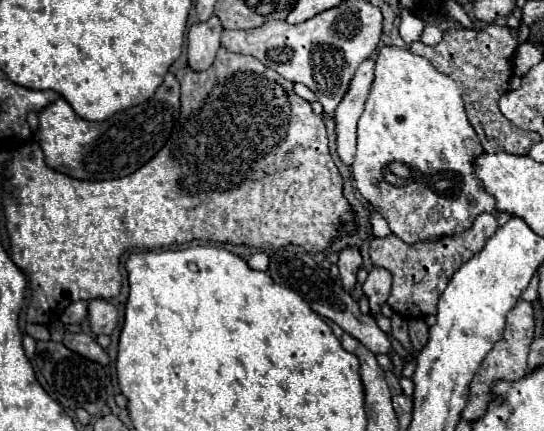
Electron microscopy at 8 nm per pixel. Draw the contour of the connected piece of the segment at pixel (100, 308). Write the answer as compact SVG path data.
M94 299L88 305L88 319L90 319L90 327L96 335L110 335L114 331L114 327L118 325L118 311L112 303Z

